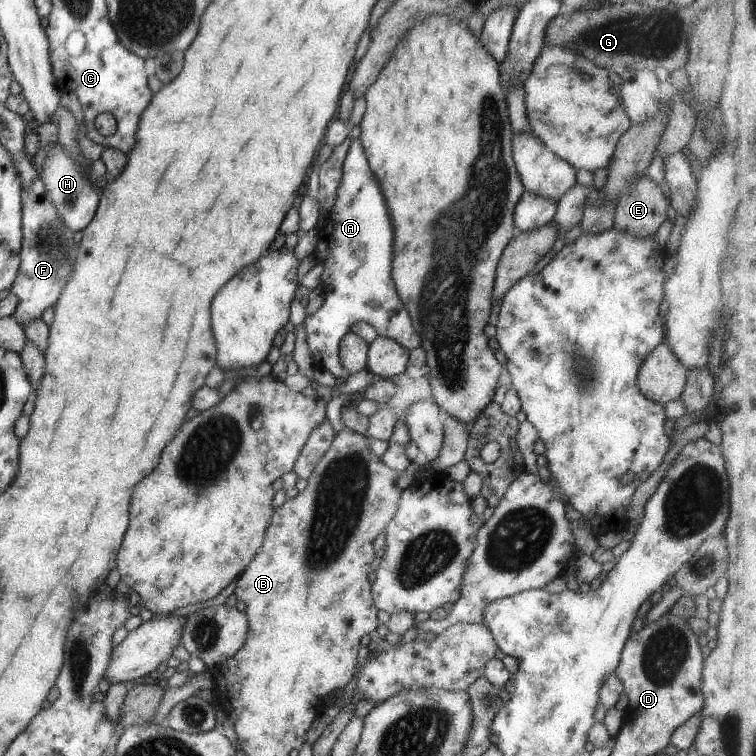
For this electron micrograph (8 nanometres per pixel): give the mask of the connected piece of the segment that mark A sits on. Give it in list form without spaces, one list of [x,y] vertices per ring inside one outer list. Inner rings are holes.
[[[358,139],[351,142],[344,156],[333,206],[316,235],[313,256],[323,266],[319,283],[323,301],[303,321],[305,342],[315,370],[327,370],[342,383],[347,380],[349,374],[337,361],[338,344],[357,320],[367,322],[378,335],[396,341],[404,349],[419,347],[419,335],[412,328],[391,278],[393,228],[385,200]]]

